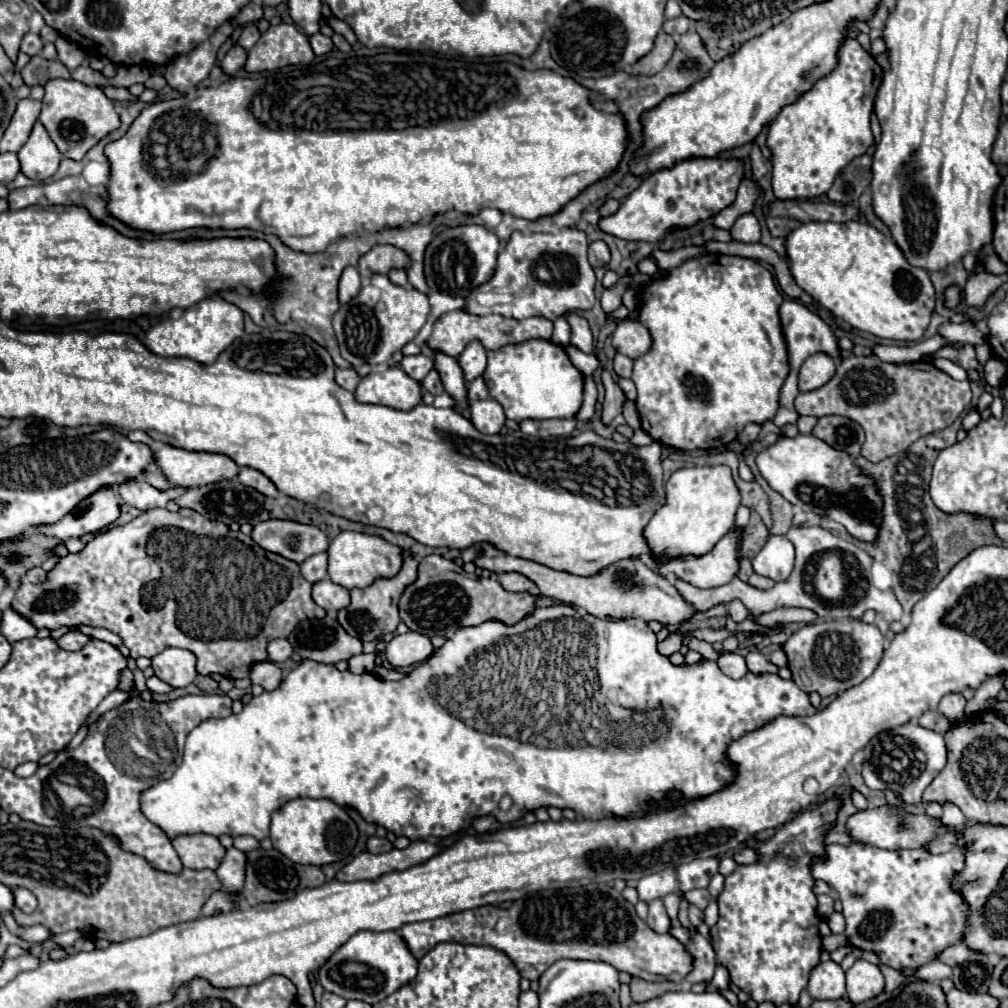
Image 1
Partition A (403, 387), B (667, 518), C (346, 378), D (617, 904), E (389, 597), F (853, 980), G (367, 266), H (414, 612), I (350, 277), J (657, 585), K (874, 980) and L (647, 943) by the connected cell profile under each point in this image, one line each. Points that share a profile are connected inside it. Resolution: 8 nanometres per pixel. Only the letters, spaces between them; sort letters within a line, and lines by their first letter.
A
B
C
D L
E
F K
G
H
I
J

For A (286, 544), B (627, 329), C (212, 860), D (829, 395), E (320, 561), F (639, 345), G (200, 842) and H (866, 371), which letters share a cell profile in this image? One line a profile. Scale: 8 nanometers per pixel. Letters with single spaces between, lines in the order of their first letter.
A
B F
C G
D H
E

